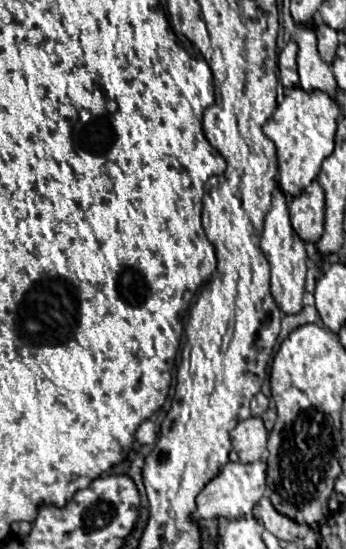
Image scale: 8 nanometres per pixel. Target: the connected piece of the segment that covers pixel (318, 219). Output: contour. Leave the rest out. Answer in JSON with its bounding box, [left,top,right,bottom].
[288,181,324,243]

